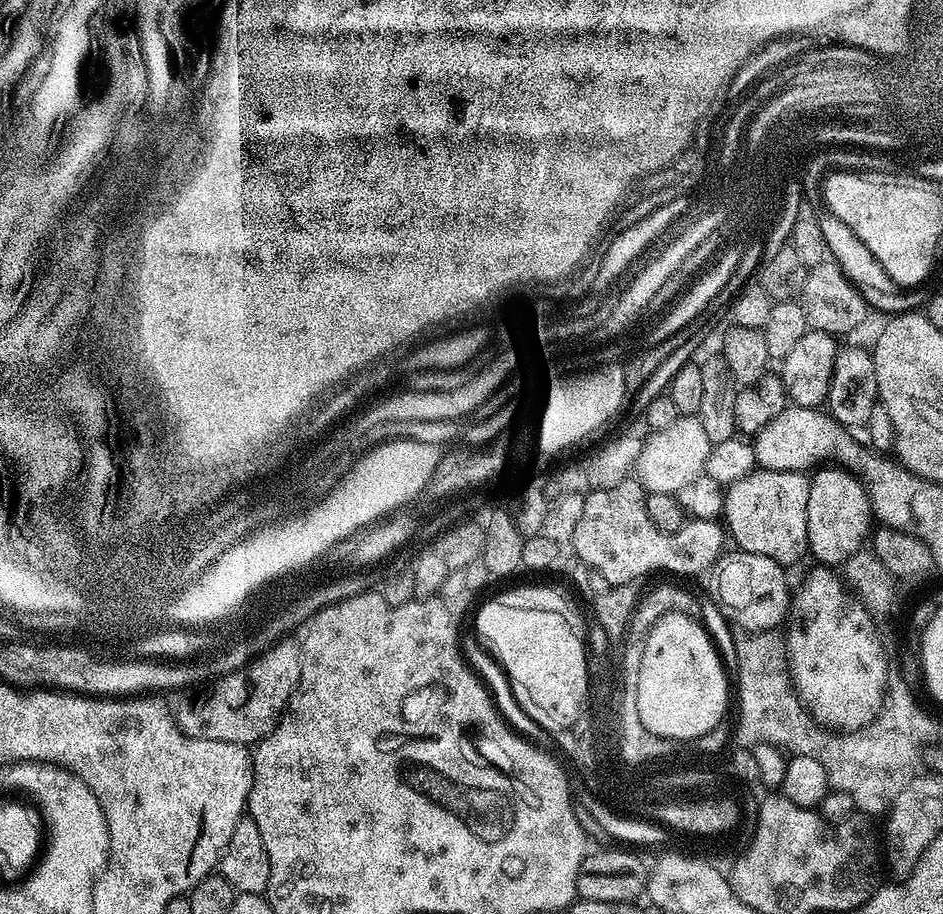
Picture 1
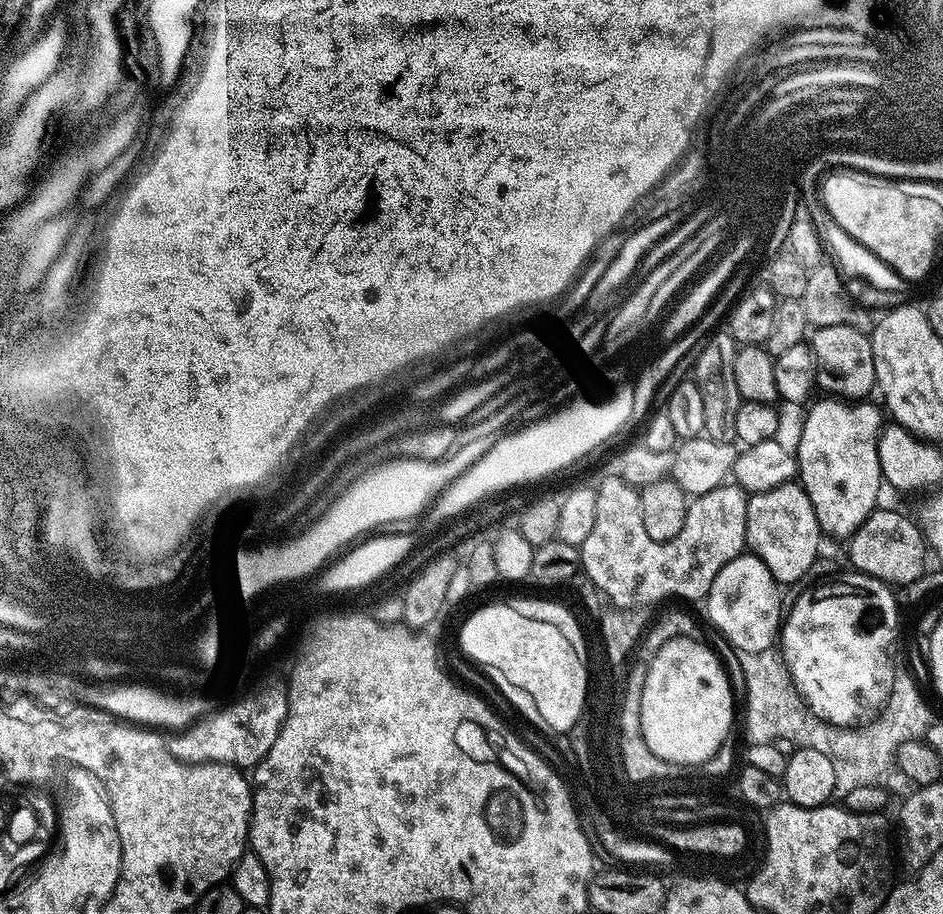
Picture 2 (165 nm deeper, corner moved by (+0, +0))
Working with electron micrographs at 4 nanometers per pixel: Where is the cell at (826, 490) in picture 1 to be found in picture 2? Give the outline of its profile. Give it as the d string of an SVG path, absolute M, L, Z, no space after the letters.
M826 398L828 400L820 400L808 412L808 417L804 420L804 425L800 428L800 445L794 448L794 453L799 468L798 483L801 488L806 490L806 494L810 498L810 506L814 506L814 514L820 523L821 533L825 537L841 536L847 538L855 534L858 526L862 526L862 522L866 522L866 518L871 512L876 511L880 500L880 486L882 487L882 477L879 466L878 444L880 431L882 429L882 421L880 422L880 412L872 404L864 404L868 402L853 402L848 398Z

